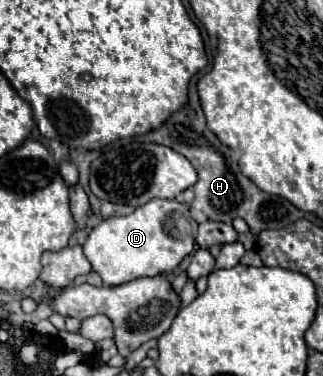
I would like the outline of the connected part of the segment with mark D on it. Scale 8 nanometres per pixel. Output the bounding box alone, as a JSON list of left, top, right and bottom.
[82,198,198,286]

